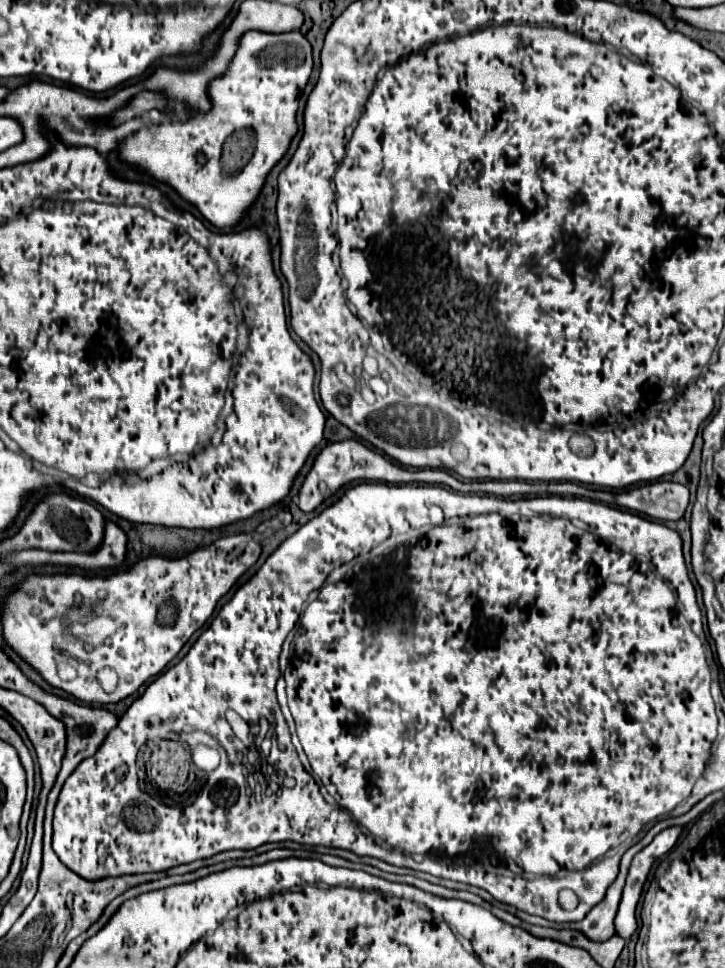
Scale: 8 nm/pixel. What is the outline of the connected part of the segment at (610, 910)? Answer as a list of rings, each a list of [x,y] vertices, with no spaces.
[[[634,845],[624,853],[624,865],[620,865],[620,873],[616,877],[616,881],[608,887],[604,901],[600,901],[582,921],[576,923],[566,923],[566,925],[552,925],[552,927],[566,927],[566,929],[576,929],[580,933],[584,933],[588,939],[592,941],[606,941],[608,937],[612,937],[616,933],[614,927],[614,919],[616,919],[616,911],[620,905],[620,897],[622,897],[622,889],[624,889],[624,881],[626,881],[626,863],[634,857],[636,851],[640,851],[644,845]]]

